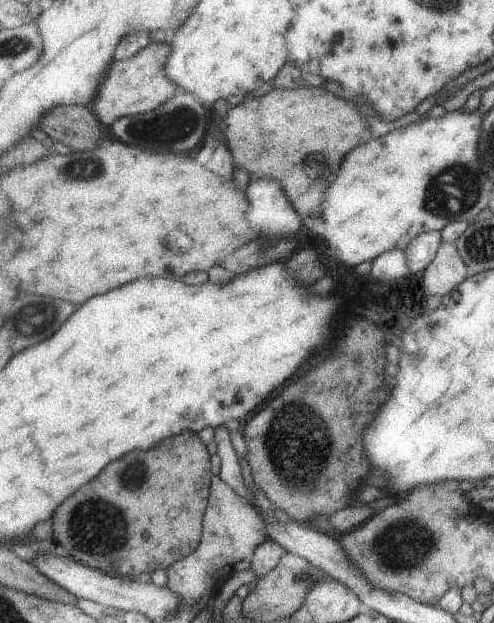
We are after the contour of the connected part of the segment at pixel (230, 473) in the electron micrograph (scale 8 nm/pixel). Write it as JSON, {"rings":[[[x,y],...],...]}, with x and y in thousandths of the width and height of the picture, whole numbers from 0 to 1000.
{"rings":[[[445,684],[435,690],[433,708],[439,714],[439,729],[447,737],[447,750],[443,762],[449,769],[472,782],[490,798],[506,803],[524,822],[530,822],[512,804],[512,791],[498,782],[494,775],[494,762],[490,762],[490,750],[486,750],[486,737],[478,730],[474,711],[470,711],[470,693],[462,692],[455,684]]]}

